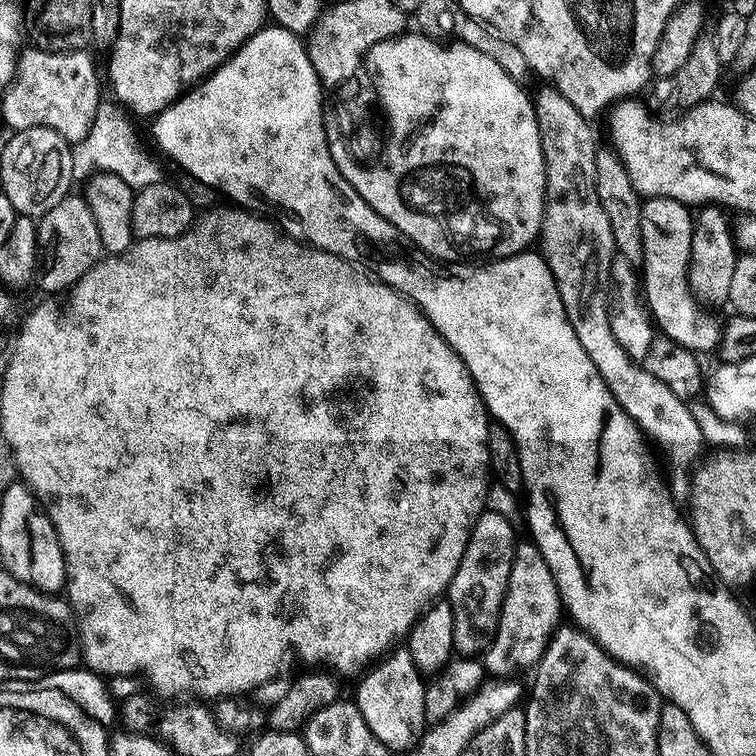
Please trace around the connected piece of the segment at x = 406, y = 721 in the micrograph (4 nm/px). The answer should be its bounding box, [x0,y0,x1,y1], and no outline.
[354,648,426,734]

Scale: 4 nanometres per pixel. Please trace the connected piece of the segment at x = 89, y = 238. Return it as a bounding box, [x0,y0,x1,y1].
[38,194,105,293]

